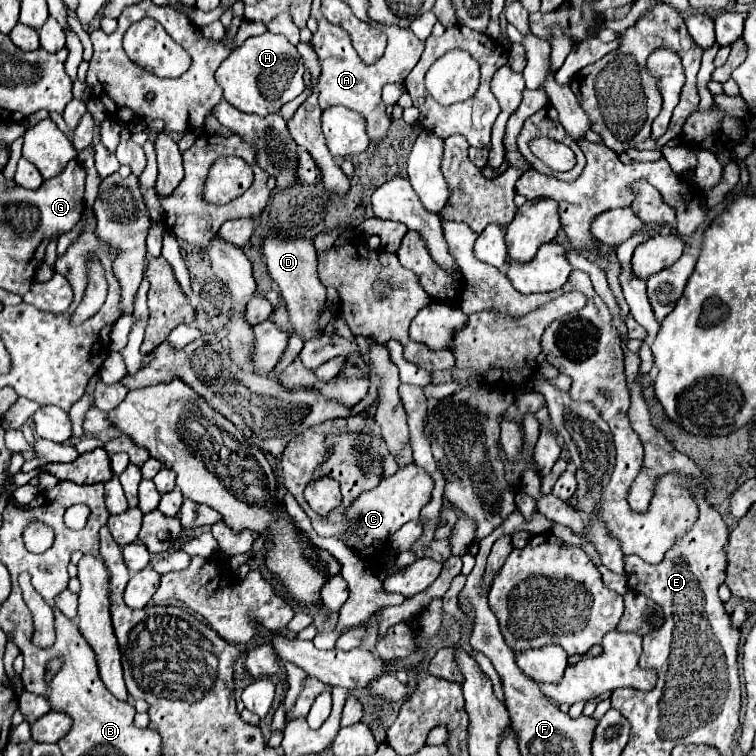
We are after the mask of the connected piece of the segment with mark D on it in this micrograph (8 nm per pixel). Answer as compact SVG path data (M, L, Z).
M270 232L264 240L262 254L266 256L266 266L268 266L270 278L274 282L278 282L278 286L282 290L282 298L286 300L286 310L290 314L290 322L292 322L294 330L300 332L304 340L318 336L316 322L318 322L318 316L320 316L324 300L326 300L326 288L318 280L318 272L316 272L318 258L316 258L314 242L304 240L304 238L282 240Z

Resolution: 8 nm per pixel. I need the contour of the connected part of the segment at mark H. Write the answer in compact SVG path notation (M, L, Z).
M260 34L248 38L216 70L216 82L224 90L224 100L246 114L268 116L304 92L304 62L294 44L278 34Z

